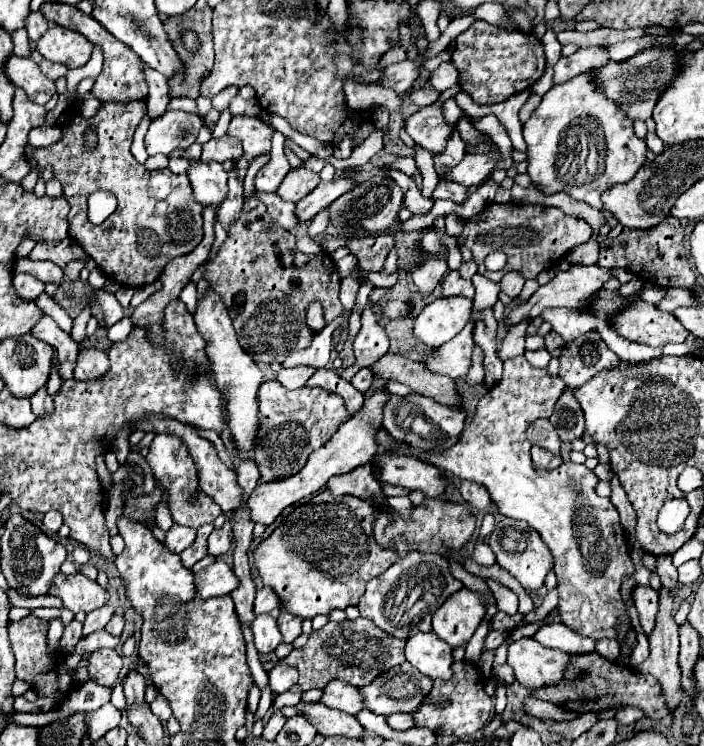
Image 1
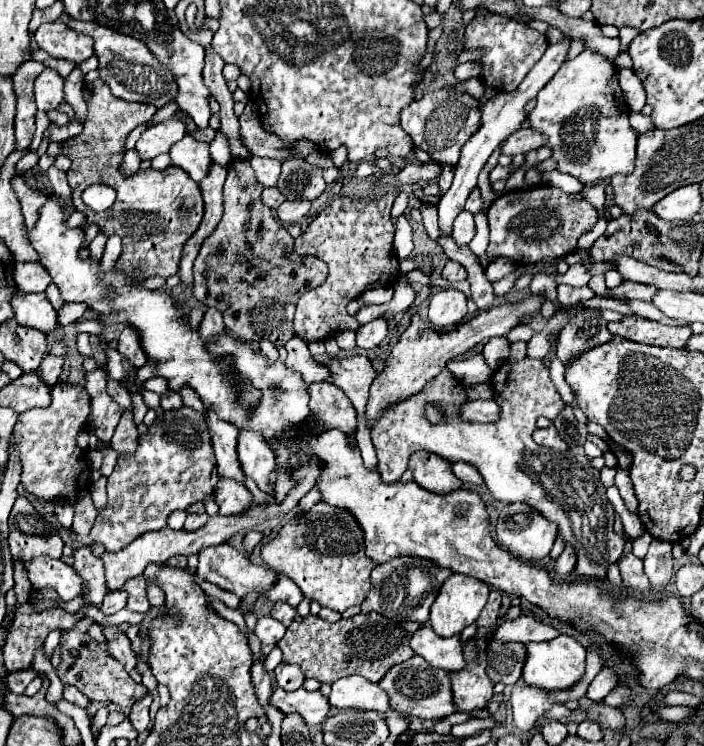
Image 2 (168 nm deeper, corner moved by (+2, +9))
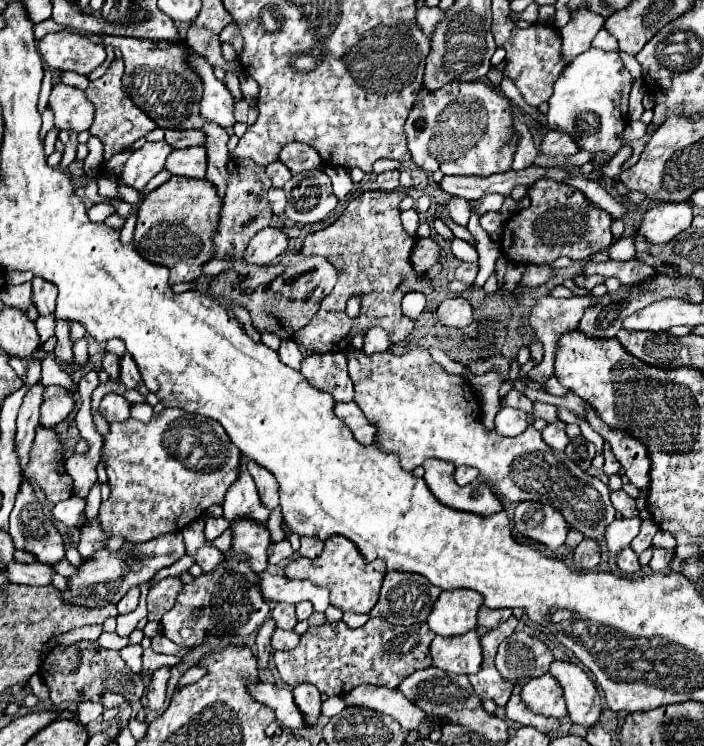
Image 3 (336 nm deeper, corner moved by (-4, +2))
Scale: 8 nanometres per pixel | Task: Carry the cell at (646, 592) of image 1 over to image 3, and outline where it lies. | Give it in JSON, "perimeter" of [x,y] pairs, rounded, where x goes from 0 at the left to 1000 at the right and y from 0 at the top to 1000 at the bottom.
{"perimeter":[[[889,731],[878,747],[875,747],[875,757],[884,763],[884,768],[889,771],[903,771],[909,768],[909,755],[906,755],[906,744],[895,736],[895,731]]]}

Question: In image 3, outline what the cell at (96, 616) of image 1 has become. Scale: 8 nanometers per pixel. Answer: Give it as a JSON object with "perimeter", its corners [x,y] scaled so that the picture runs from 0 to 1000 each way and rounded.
{"perimeter":[[[188,787],[176,800],[173,806],[168,808],[168,819],[170,822],[185,822],[196,814],[196,803],[199,803],[199,790],[196,787]]]}

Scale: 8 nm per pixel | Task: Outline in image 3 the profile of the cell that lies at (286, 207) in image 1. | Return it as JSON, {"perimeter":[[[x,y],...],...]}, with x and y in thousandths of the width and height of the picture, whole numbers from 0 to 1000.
{"perimeter":[[[386,251],[381,256],[381,269],[386,275],[386,283],[389,288],[401,288],[403,286],[403,277],[406,277],[406,264],[403,264],[403,256],[395,253],[395,251]]]}

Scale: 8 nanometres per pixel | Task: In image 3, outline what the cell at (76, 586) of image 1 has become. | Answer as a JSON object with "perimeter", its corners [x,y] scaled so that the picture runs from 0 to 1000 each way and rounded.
{"perimeter":[[[14,752],[9,760],[9,773],[14,782],[23,784],[71,784],[74,776],[74,757],[63,755],[28,755],[28,752]]]}

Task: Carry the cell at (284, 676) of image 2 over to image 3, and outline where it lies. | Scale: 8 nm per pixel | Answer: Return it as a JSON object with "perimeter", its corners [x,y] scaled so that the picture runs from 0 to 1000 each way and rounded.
{"perimeter":[[[429,916],[418,924],[418,942],[426,950],[426,956],[432,958],[432,969],[438,975],[446,975],[455,964],[455,948],[457,948],[455,926],[446,918]]]}

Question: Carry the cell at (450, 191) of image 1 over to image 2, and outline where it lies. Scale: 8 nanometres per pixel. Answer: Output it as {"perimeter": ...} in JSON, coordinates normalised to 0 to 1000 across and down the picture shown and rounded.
{"perimeter":[[[673,252],[670,257],[668,257],[668,265],[662,268],[662,276],[659,276],[665,284],[679,284],[679,282],[688,282],[690,276],[685,273],[685,265],[682,265],[682,255],[679,252]]]}

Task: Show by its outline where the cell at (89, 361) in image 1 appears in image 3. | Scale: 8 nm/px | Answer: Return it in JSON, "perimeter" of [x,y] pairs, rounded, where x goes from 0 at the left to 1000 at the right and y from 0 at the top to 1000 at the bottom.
{"perimeter":[[[153,527],[153,529],[148,529],[139,551],[142,551],[142,556],[145,556],[153,567],[179,564],[179,562],[185,559],[185,540],[182,540],[173,529]]]}

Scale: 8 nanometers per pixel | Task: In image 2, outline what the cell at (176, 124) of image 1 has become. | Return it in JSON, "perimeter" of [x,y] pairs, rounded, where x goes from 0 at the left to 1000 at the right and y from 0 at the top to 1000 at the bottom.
{"perimeter":[[[250,150],[244,158],[210,172],[193,193],[193,201],[202,214],[222,212],[230,204],[239,204],[241,196],[264,182],[264,150]]]}

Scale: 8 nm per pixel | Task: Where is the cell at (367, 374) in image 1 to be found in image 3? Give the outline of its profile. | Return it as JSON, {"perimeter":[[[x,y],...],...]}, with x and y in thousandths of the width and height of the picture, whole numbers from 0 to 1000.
{"perimeter":[[[443,473],[432,479],[426,497],[440,516],[469,527],[474,538],[494,540],[503,535],[503,513],[494,503],[489,473]]]}

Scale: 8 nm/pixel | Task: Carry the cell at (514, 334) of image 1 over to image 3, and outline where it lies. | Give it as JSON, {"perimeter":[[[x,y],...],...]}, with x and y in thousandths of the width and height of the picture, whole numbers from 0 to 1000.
{"perimeter":[[[693,497],[690,503],[670,505],[668,516],[676,524],[676,532],[685,543],[685,570],[693,578],[702,576],[702,560],[707,554],[707,521],[713,516],[713,508],[705,497]]]}

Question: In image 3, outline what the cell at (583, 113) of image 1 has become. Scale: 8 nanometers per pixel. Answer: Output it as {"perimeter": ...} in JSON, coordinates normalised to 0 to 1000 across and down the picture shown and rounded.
{"perimeter":[[[835,66],[835,71],[824,71],[813,87],[801,92],[795,106],[787,114],[787,125],[781,130],[778,146],[778,170],[795,173],[807,178],[830,202],[855,205],[844,216],[844,235],[852,237],[855,224],[881,197],[884,189],[878,181],[886,176],[892,165],[892,127],[898,119],[898,101],[886,90],[878,68],[855,68]]]}

